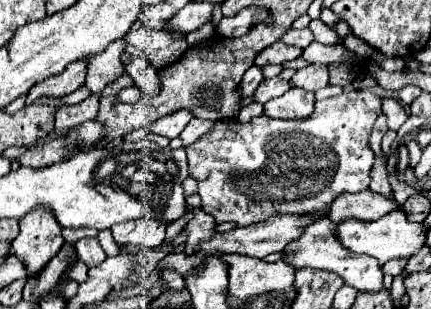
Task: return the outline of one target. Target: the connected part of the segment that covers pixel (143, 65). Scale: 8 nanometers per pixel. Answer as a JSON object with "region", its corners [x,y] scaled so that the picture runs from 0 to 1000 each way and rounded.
{"region":[[[295,142],[290,168],[304,181],[304,201],[290,207],[290,233],[313,259],[313,272],[336,298],[336,304],[364,304],[369,298],[369,252],[364,252],[364,227],[355,214],[346,214],[332,188],[323,188],[313,149]]]}

